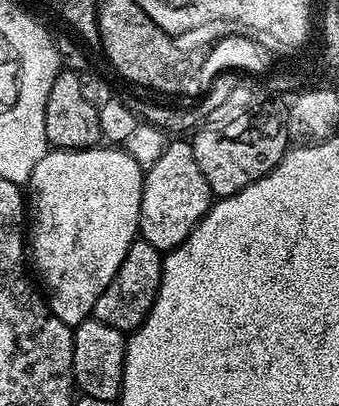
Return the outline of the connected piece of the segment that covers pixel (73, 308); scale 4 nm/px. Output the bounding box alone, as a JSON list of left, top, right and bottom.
[27,146,143,326]

